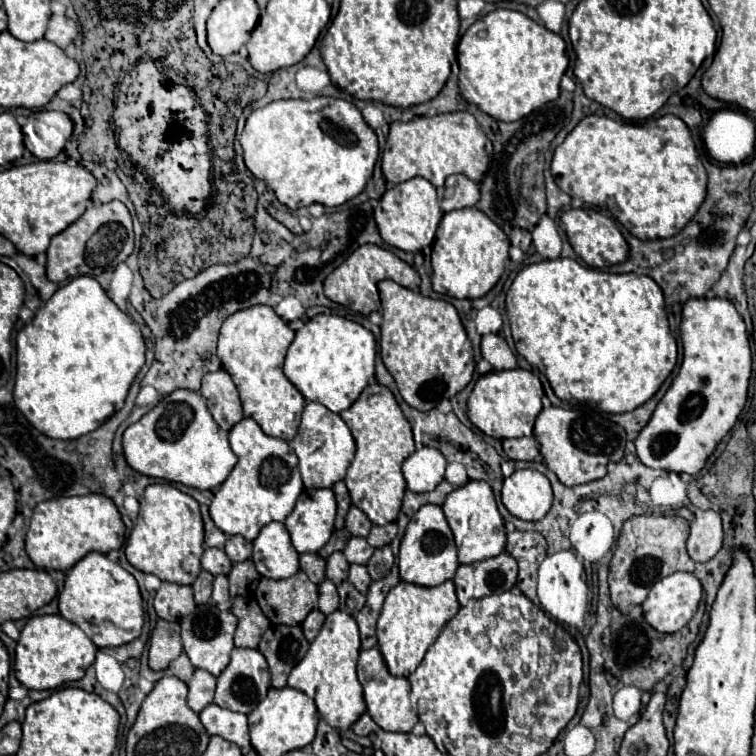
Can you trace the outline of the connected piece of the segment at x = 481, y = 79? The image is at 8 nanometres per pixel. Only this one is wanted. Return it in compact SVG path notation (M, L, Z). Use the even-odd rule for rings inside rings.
M493 10L487 16L479 18L463 36L457 45L457 61L459 65L459 89L461 96L479 106L485 114L493 116L501 122L515 122L543 104L555 100L559 96L559 82L567 70L565 42L559 34L547 30L545 26L533 22L521 12L515 10Z

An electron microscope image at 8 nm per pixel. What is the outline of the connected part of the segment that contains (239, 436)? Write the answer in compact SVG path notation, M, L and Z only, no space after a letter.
M253 418L237 422L229 432L229 442L239 462L227 480L217 488L209 514L219 530L225 534L241 534L251 542L265 524L273 520L283 522L289 516L297 496L303 492L303 482L297 468L297 456L289 442L263 434Z

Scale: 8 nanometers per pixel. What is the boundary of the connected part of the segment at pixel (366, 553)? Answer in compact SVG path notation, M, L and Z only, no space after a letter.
M357 536L357 538L351 538L351 540L347 542L343 554L345 554L345 558L347 558L351 564L353 564L353 562L355 562L355 564L367 564L367 560L369 560L371 554L373 554L373 548L367 544L365 538Z

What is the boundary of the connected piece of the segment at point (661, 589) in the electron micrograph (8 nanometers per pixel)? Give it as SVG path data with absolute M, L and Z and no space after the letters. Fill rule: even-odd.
M675 572L675 574L665 576L665 578L661 578L659 582L653 584L647 600L641 604L643 616L659 632L665 632L665 634L677 632L693 618L701 596L703 596L703 588L701 588L701 582L697 580L695 574L691 574L691 572Z

